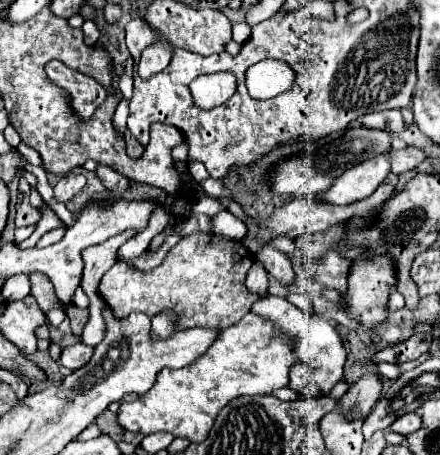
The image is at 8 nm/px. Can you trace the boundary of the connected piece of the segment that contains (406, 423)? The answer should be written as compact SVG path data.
M406 413L406 415L398 417L398 419L390 425L390 429L392 429L394 433L400 433L400 435L410 435L410 433L418 431L420 425L422 425L422 421L420 421L420 415L418 415L418 413Z

